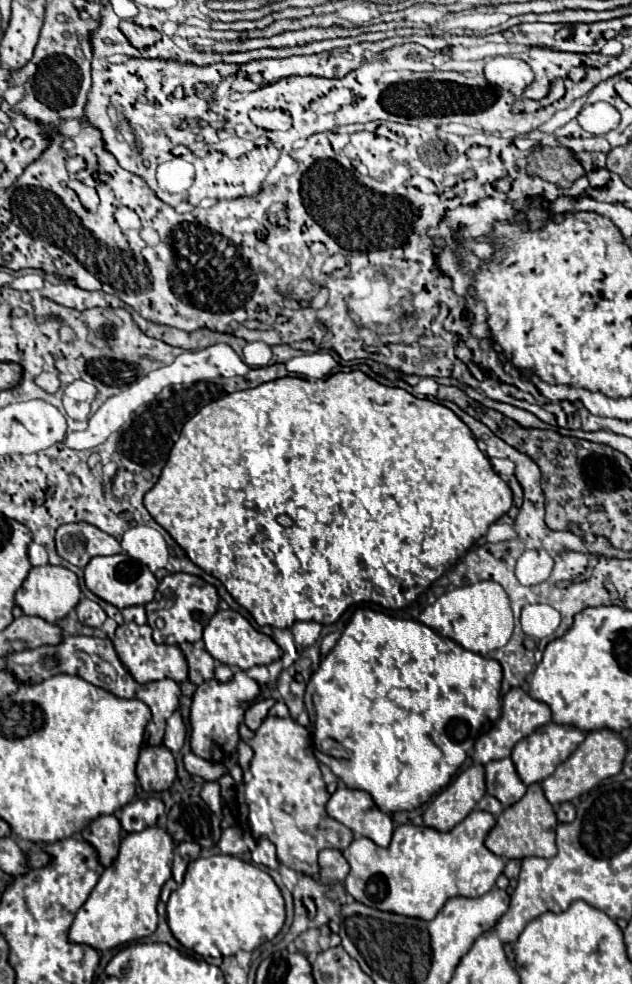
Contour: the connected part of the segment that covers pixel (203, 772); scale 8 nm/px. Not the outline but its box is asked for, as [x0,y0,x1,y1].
[184,752,220,782]

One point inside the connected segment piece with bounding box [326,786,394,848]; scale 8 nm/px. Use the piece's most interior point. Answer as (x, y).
(354, 808)

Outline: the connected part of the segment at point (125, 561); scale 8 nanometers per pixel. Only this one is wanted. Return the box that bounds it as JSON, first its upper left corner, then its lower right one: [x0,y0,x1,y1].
[84,554,156,610]

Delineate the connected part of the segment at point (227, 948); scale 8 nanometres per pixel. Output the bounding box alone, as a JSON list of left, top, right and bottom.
[166,854,284,958]

